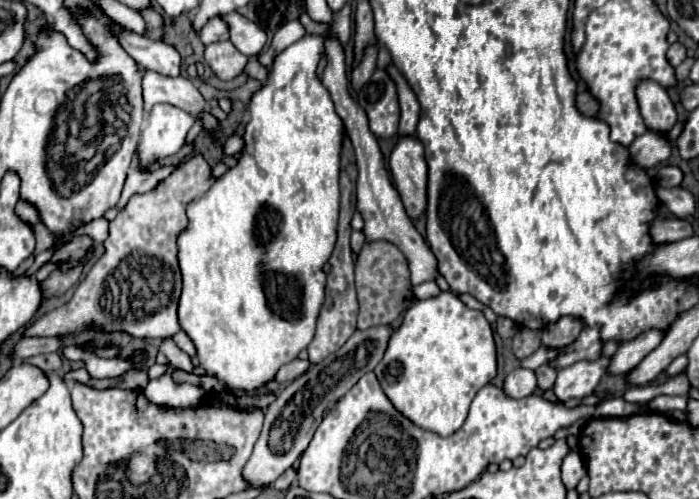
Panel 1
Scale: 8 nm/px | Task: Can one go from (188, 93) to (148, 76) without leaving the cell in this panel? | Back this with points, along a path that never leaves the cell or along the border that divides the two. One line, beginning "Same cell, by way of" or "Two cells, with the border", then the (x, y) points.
Same cell, by way of (168, 87)

